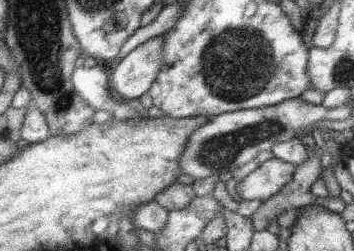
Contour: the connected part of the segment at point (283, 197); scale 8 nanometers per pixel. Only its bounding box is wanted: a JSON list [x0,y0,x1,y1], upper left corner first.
[250,135,323,231]

